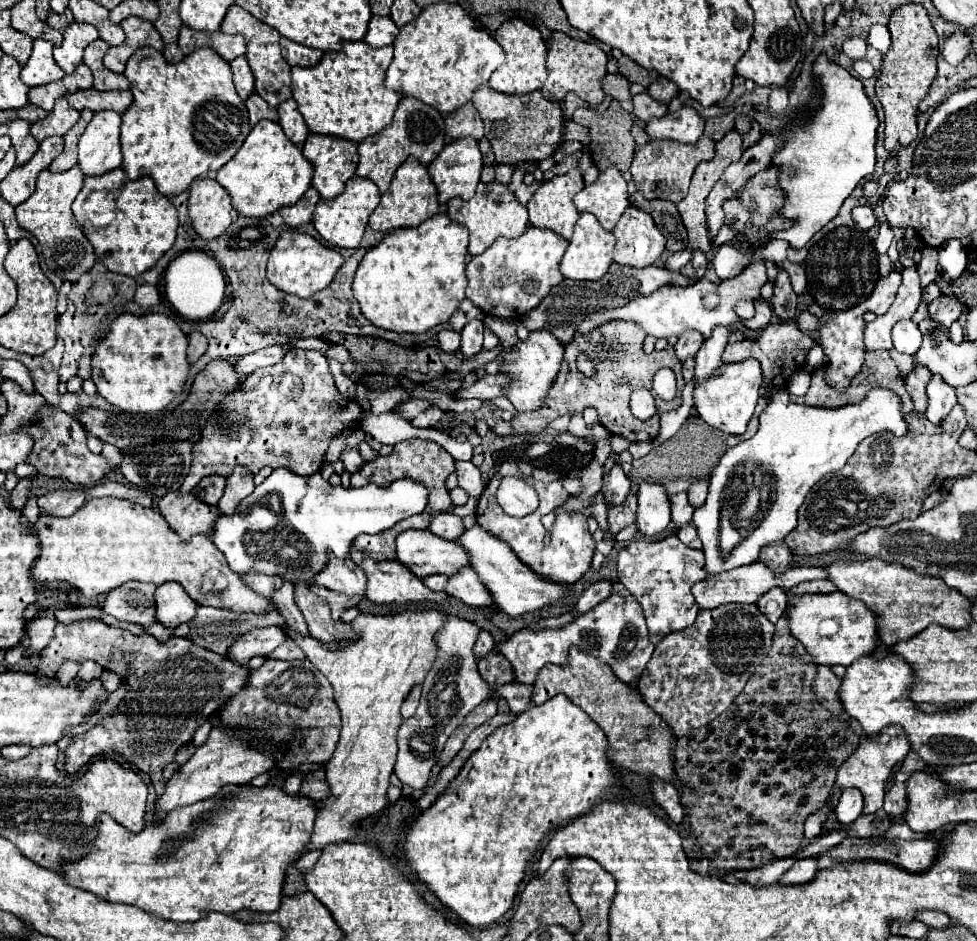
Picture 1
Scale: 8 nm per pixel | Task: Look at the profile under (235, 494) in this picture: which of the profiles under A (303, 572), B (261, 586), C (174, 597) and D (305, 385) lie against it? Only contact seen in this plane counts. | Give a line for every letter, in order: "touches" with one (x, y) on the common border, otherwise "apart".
A: touches (239, 503)
B: apart
C: apart
D: touches (242, 466)

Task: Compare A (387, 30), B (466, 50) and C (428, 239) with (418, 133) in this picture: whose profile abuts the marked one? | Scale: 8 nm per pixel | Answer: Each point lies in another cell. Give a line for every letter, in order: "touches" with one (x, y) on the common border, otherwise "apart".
A: apart
B: touches (425, 103)
C: apart

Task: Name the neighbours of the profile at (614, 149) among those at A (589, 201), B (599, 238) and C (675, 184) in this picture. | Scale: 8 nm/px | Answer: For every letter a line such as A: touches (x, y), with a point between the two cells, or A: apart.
A: touches (613, 166)
B: apart
C: touches (633, 158)

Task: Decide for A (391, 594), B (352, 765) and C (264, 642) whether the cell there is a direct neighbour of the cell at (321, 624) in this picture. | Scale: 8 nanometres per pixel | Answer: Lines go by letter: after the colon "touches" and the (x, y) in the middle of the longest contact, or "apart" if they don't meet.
A: apart
B: touches (348, 639)
C: apart

